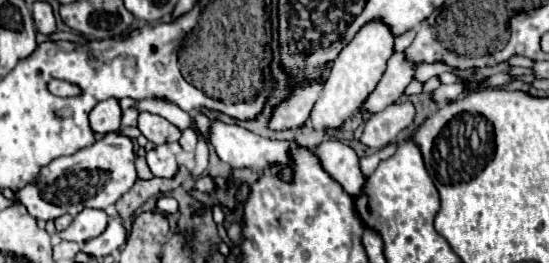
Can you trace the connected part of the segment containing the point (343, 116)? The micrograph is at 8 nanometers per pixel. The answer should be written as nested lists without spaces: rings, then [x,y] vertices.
[[[369,22],[363,26],[355,38],[341,50],[337,60],[331,66],[331,74],[325,82],[325,88],[311,110],[311,124],[315,130],[337,130],[341,124],[361,110],[367,96],[375,90],[377,82],[385,72],[385,64],[393,54],[393,34],[381,22]]]

